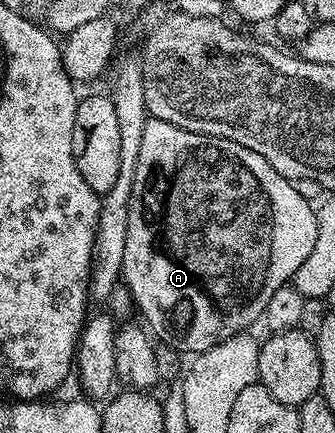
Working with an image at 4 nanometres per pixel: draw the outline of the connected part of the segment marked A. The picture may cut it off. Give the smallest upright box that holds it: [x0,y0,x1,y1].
[121,120,317,355]

